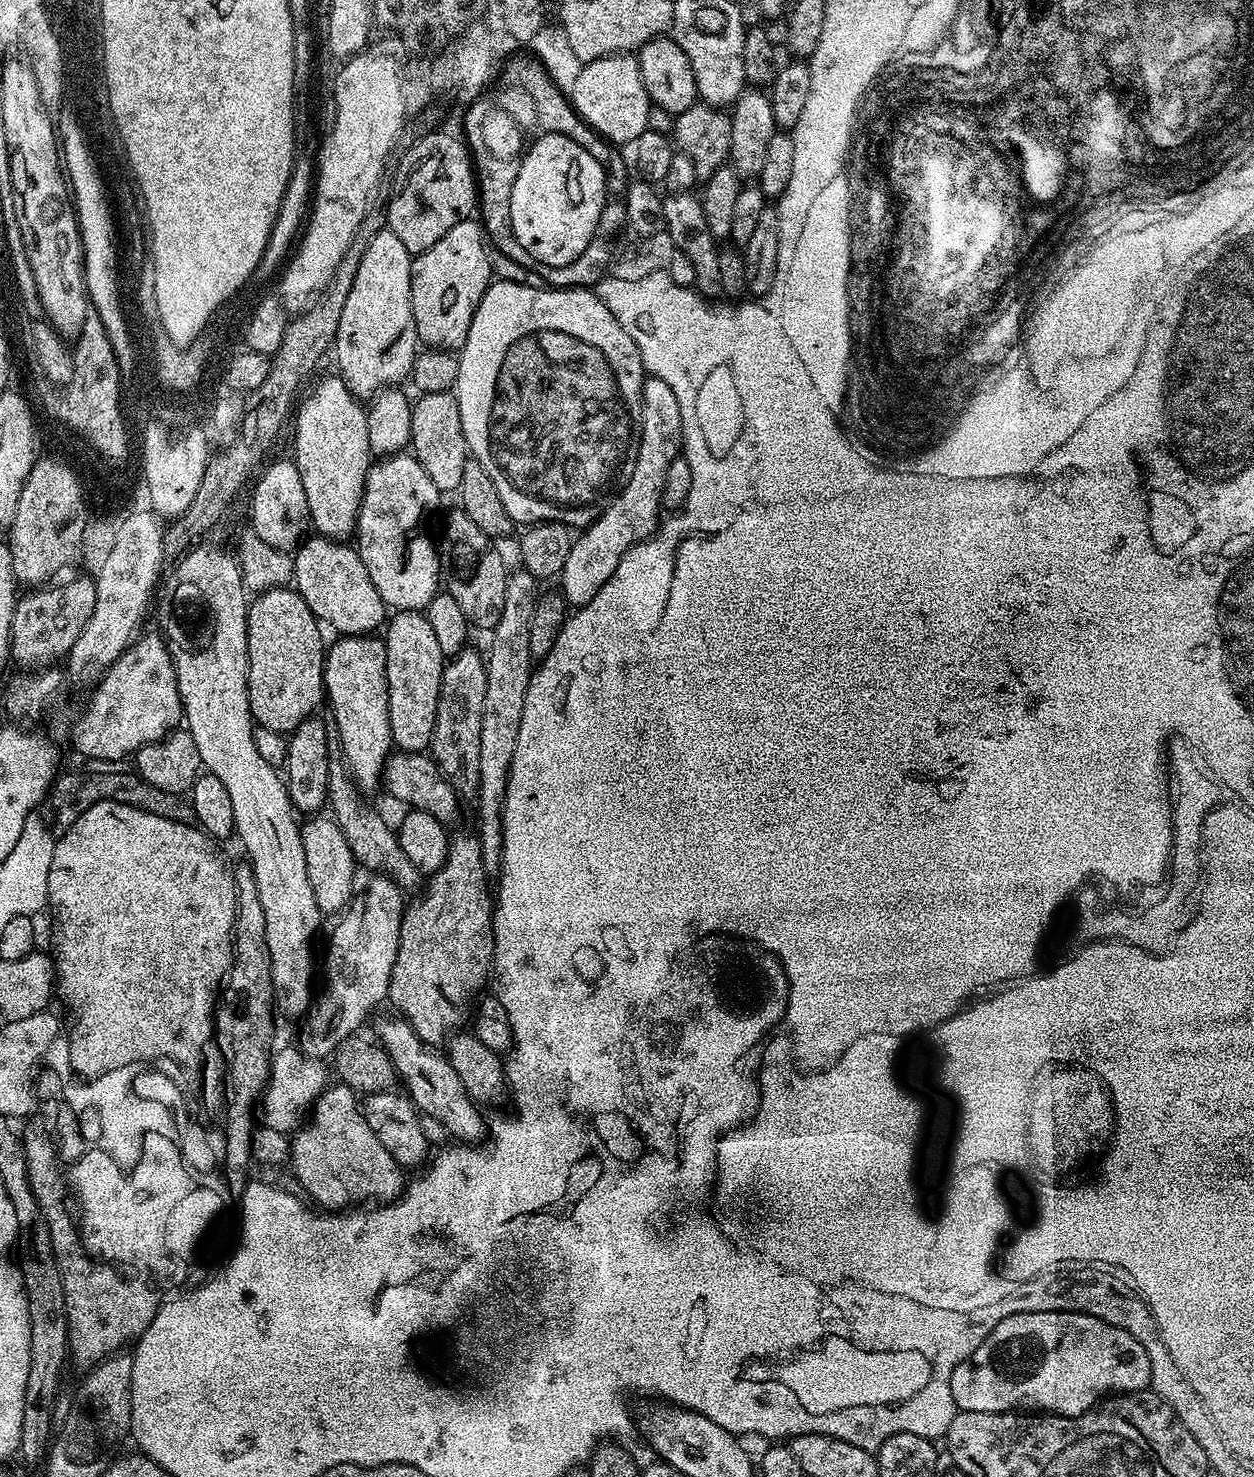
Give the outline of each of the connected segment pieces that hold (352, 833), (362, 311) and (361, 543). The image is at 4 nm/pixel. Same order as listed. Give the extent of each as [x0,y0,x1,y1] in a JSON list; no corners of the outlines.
[[326,733,424,894],[334,230,418,402],[354,454,442,612]]

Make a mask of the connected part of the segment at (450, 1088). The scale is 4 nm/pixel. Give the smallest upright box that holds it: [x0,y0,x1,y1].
[378,1019,486,1142]

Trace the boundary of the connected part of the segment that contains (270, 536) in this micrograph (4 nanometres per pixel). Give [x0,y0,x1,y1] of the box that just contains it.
[250,459,310,552]

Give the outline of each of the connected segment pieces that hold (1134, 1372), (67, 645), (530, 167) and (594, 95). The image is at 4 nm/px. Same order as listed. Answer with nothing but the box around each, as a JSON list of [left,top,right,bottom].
[[950,1310,1152,1416],[10,575,96,670],[506,132,606,267],[570,54,649,145]]

